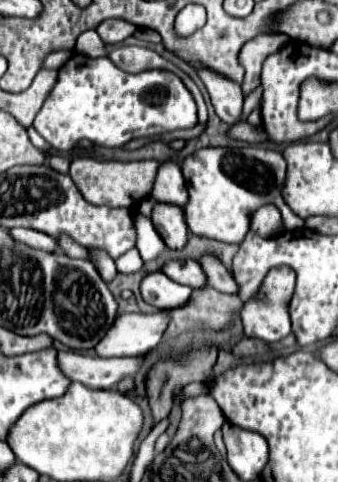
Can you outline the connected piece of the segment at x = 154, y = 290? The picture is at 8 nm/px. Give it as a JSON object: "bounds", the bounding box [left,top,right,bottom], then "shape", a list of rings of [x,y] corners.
{"bounds":[141,273,193,309],"shape":[[[151,273],[141,281],[141,293],[149,305],[159,309],[177,309],[189,301],[193,289],[171,281],[165,273]]]}

